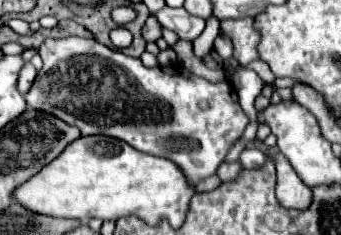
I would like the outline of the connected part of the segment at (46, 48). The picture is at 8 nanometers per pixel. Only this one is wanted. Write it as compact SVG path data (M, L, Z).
M83 37L47 39L41 45L39 55L43 59L43 69L37 73L33 87L25 95L27 105L37 111L51 113L69 125L75 125L81 135L115 137L143 153L171 159L183 169L193 185L217 171L217 167L225 161L231 145L249 125L249 117L243 113L237 101L237 93L229 81L211 83L181 65L145 67L141 59L133 59L121 51L113 51L107 45L97 43L95 39Z

